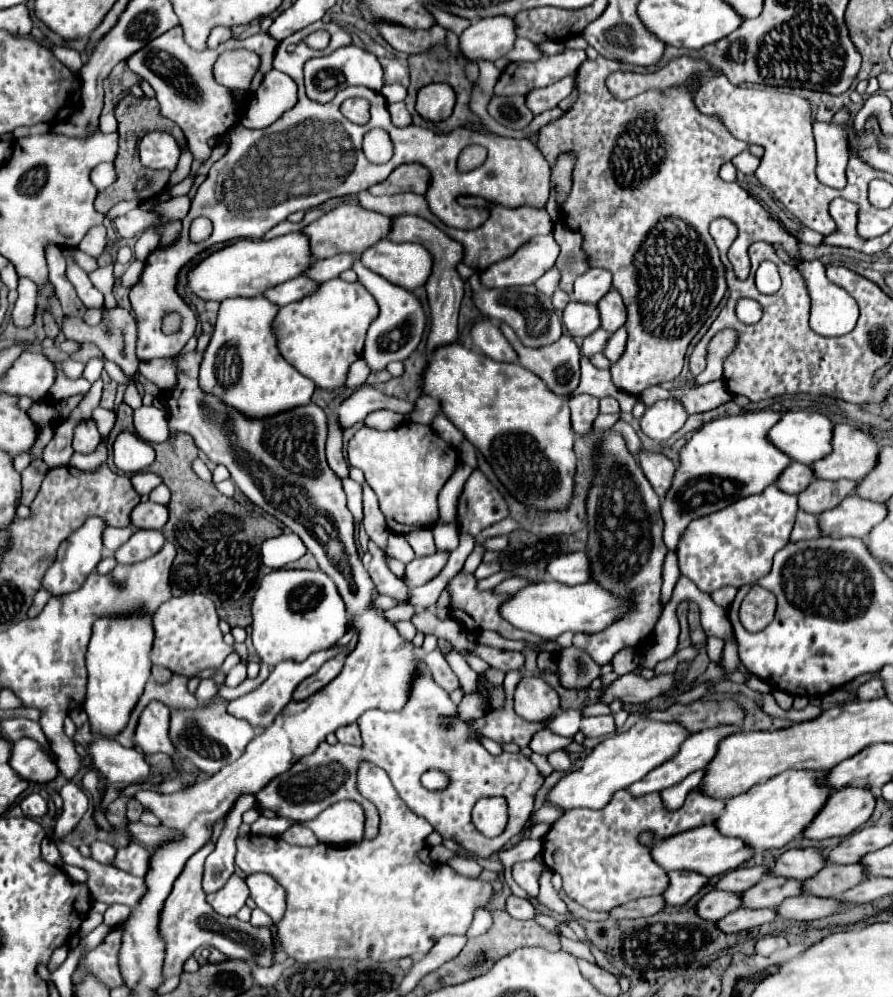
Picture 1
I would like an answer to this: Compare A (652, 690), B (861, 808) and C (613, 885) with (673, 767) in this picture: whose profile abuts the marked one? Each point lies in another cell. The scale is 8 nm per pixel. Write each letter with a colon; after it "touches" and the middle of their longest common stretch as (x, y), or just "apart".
A: apart
B: apart
C: touches (641, 794)

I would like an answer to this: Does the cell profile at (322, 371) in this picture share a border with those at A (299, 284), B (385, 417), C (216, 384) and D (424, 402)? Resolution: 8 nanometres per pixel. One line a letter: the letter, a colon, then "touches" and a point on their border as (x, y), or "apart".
A: touches (302, 297)
B: apart
C: touches (283, 356)
D: apart

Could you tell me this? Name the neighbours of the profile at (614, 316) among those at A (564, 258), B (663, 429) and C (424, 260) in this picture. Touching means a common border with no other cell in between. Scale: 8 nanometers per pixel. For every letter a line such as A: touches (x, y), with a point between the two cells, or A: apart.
A: apart
B: apart
C: apart

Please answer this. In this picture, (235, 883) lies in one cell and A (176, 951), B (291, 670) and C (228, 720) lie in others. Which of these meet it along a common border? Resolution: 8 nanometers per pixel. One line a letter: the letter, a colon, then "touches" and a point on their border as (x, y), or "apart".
A: touches (214, 909)
B: apart
C: apart

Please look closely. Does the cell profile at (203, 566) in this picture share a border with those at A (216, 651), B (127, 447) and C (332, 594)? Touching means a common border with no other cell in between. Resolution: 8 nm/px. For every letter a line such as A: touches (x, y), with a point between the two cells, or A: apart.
A: touches (206, 596)
B: touches (154, 456)
C: touches (254, 595)

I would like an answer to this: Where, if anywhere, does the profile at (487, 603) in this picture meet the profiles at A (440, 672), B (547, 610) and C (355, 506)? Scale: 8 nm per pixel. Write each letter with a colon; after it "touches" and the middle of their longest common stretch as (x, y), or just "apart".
A: apart
B: touches (514, 627)
C: apart

